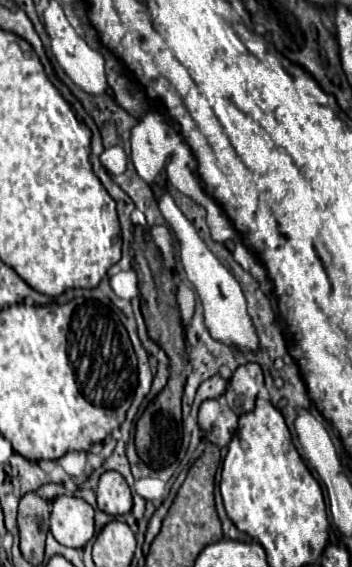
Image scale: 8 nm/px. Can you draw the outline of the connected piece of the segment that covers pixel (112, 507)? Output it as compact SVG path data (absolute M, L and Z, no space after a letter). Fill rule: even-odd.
M106 471L100 477L98 489L98 507L108 515L126 515L132 509L132 493L124 477L116 471Z

